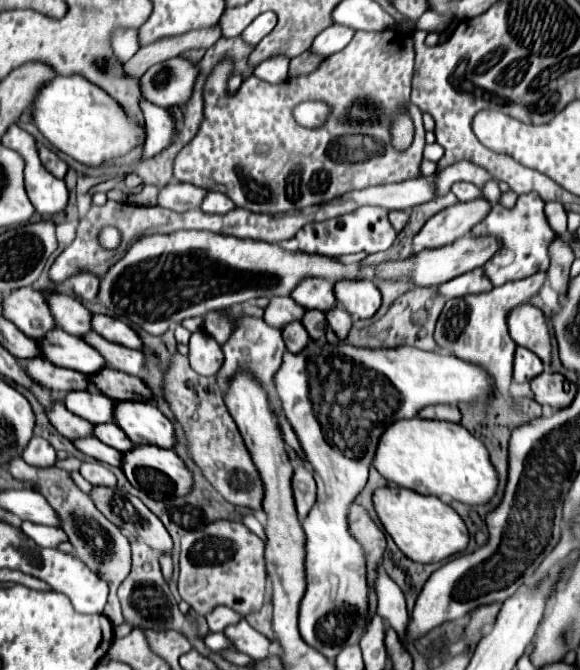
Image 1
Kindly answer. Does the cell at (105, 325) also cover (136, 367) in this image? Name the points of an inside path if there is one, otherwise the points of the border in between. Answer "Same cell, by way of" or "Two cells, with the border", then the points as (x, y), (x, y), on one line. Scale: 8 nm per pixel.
Two cells, with the border (94, 331), (99, 336), (105, 338), (105, 340), (109, 340), (109, 342), (113, 341), (133, 350), (143, 351)

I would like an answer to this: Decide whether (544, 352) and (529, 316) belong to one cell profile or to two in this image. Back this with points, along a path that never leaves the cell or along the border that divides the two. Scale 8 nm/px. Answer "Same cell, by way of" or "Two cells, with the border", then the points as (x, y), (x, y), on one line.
Same cell, by way of (539, 334)

